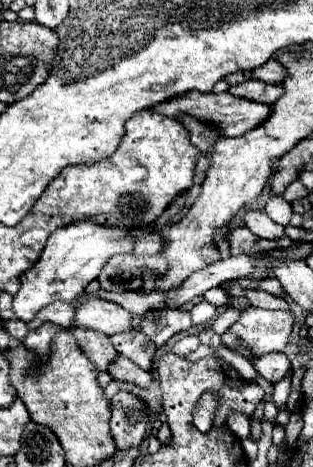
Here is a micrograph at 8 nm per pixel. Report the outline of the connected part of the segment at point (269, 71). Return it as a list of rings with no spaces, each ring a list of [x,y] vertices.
[[[268,60],[264,66],[254,70],[254,78],[262,80],[262,82],[280,84],[284,78],[288,78],[288,72],[284,70],[284,66],[278,60]]]

